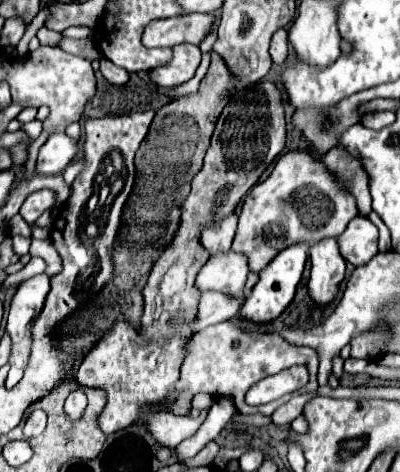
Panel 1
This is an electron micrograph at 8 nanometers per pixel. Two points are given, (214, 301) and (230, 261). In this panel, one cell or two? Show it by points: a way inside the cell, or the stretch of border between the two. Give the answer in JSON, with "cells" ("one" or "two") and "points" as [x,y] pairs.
{"cells":"two","points":[[201,294],[203,292],[215,291],[222,292],[227,296],[232,296],[240,300],[243,300]]}

